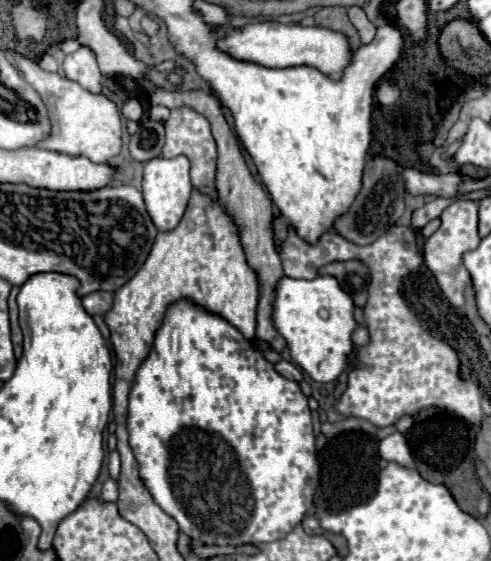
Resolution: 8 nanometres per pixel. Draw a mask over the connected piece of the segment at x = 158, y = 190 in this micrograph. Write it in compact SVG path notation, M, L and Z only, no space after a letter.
M176 156L176 158L156 158L144 164L144 176L142 176L142 194L144 202L148 208L148 214L152 216L152 222L160 232L174 230L176 224L180 222L188 198L192 194L192 182L190 182L190 160L186 156Z

